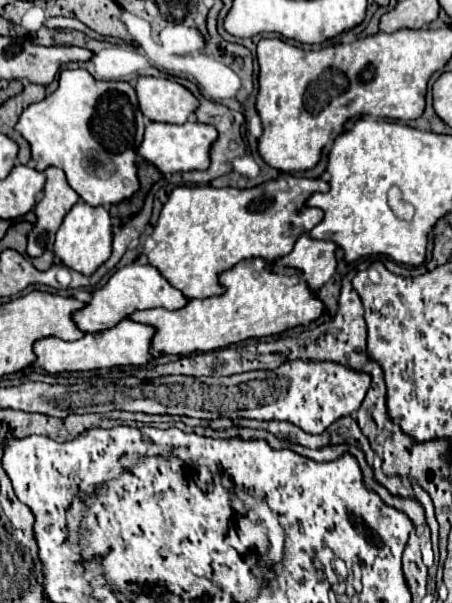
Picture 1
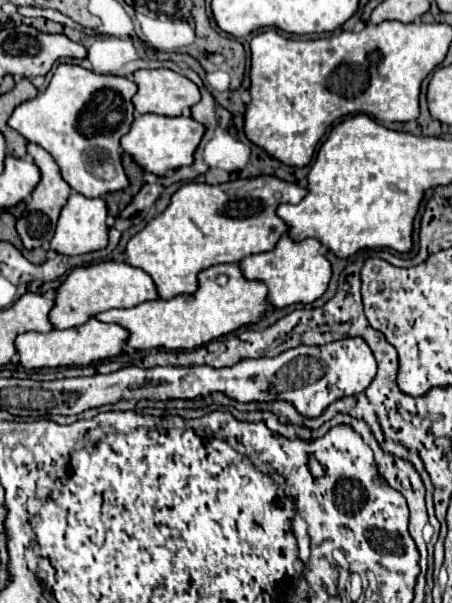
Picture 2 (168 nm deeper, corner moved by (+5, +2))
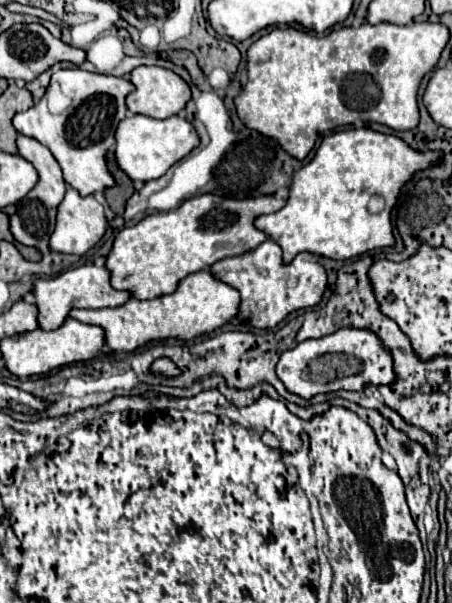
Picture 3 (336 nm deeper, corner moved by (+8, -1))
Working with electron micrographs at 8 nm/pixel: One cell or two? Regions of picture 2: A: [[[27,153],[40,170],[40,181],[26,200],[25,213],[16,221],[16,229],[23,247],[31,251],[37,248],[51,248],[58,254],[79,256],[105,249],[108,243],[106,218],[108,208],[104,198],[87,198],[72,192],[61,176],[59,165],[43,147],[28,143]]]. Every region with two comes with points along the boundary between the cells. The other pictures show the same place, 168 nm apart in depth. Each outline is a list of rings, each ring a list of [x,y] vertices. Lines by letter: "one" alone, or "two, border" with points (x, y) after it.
A: two, border (71, 191), (60, 211), (54, 232), (50, 238), (50, 247)

